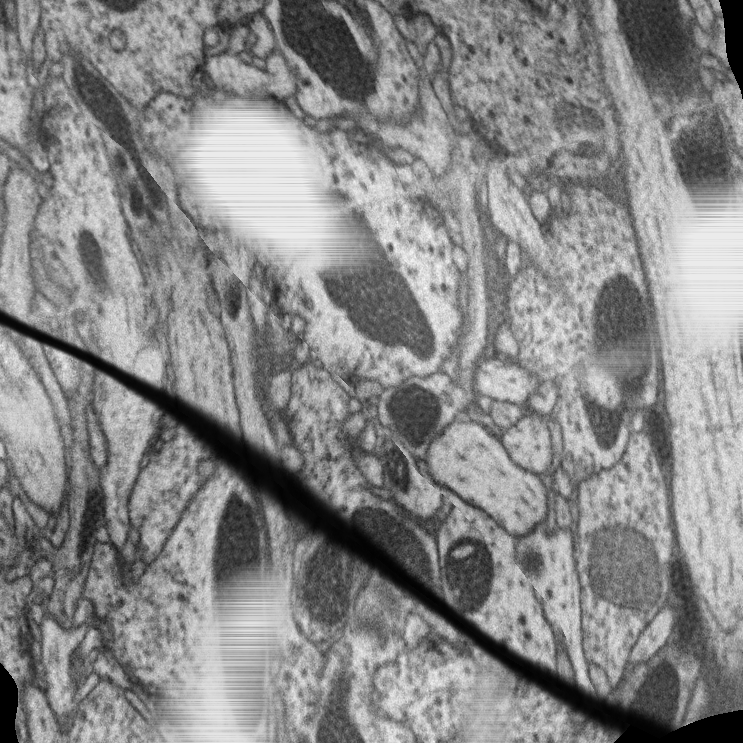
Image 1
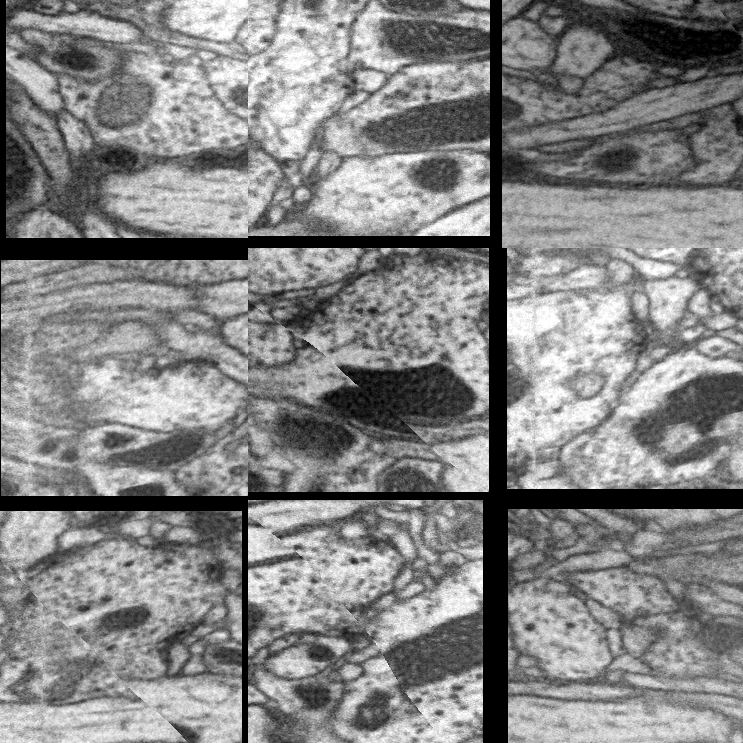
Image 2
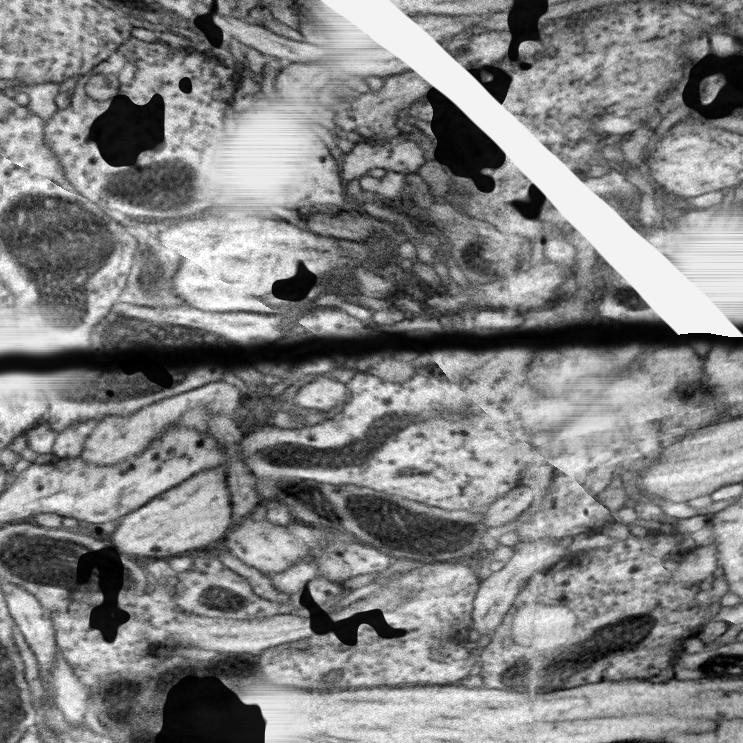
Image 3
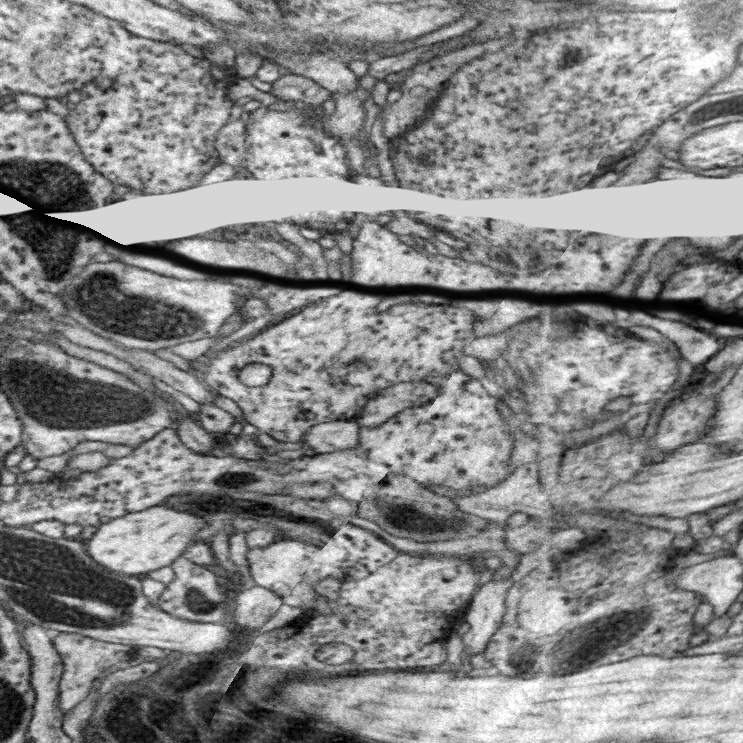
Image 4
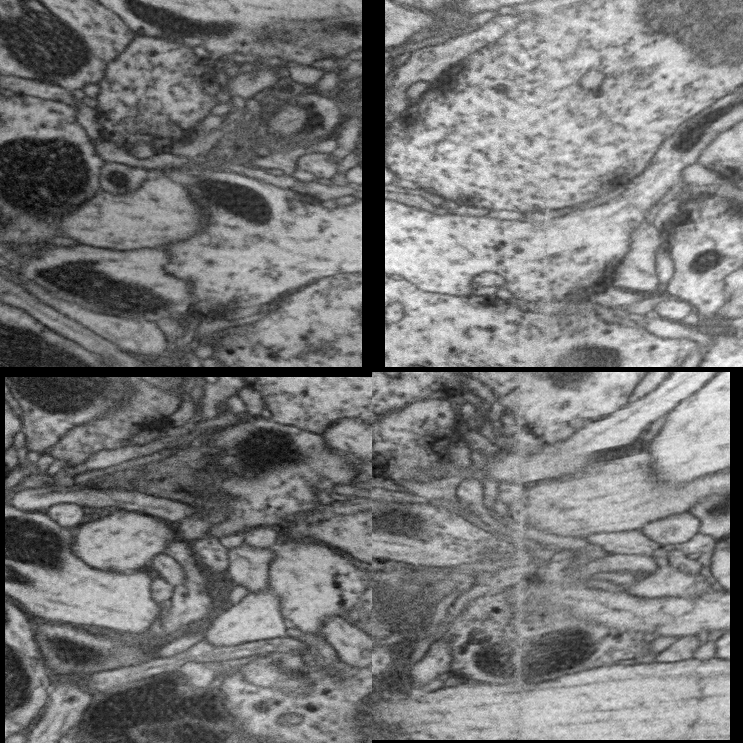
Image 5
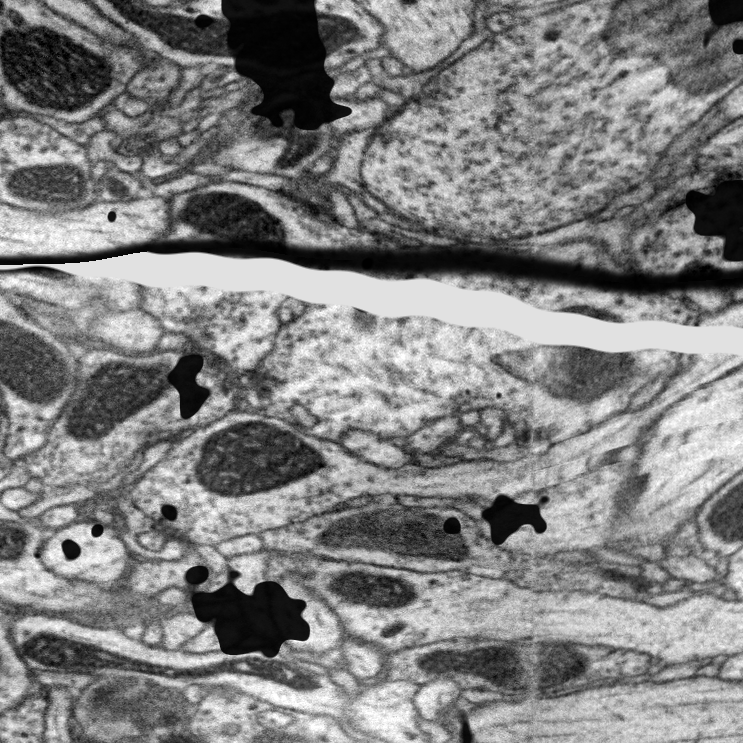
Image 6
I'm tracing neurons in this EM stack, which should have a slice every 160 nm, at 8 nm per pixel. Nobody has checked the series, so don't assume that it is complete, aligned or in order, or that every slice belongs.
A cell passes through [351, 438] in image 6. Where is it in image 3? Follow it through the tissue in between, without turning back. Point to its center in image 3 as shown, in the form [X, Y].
[323, 393]

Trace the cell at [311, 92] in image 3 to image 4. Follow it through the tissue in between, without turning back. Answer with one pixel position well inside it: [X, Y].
[290, 87]

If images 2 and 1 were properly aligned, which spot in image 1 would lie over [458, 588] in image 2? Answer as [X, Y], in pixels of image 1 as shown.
[299, 277]

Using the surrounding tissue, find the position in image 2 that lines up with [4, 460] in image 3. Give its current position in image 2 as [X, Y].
[254, 201]

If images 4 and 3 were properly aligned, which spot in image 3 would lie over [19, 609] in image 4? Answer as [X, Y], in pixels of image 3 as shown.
[23, 604]

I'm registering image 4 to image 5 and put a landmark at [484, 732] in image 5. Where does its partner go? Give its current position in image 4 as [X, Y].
[509, 731]

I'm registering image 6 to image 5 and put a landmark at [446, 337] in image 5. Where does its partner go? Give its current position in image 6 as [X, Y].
[432, 332]

